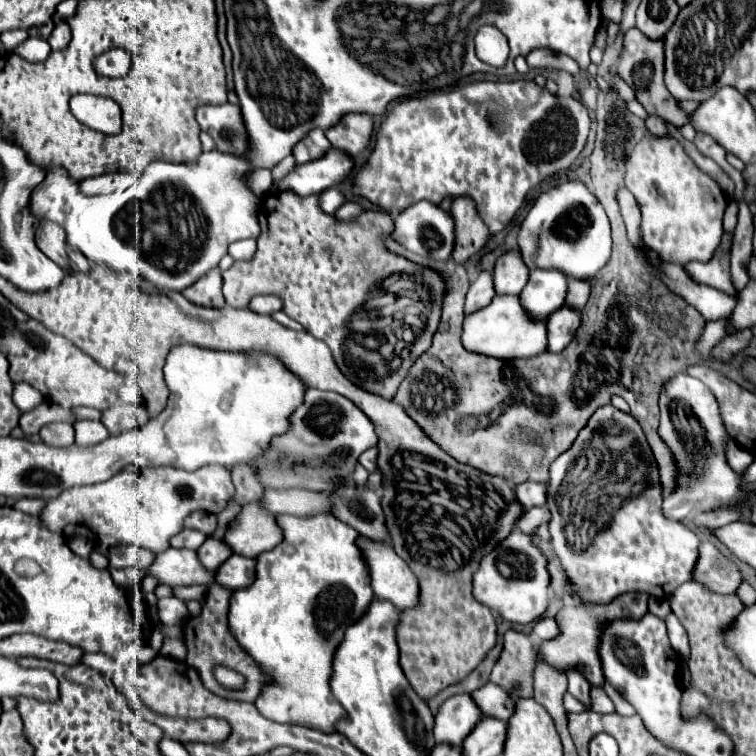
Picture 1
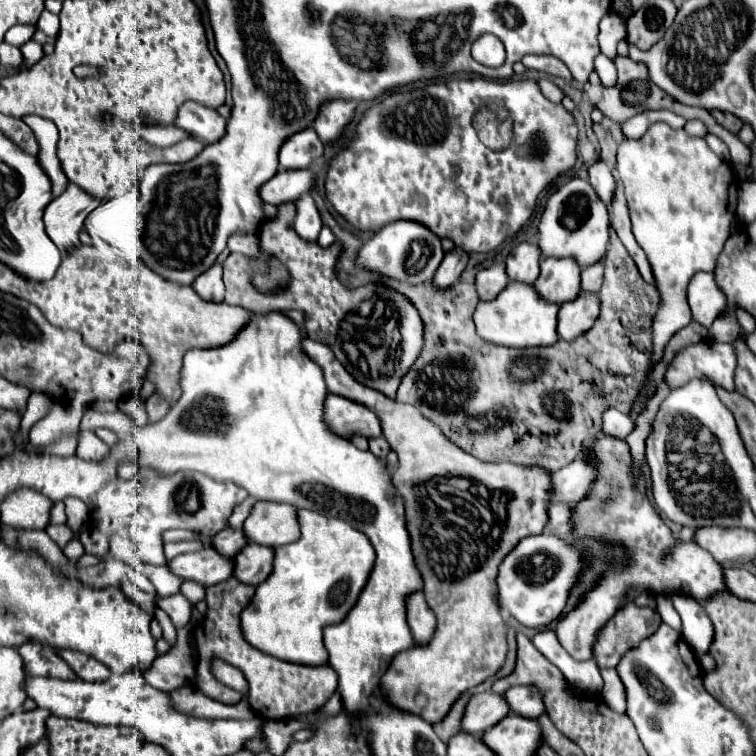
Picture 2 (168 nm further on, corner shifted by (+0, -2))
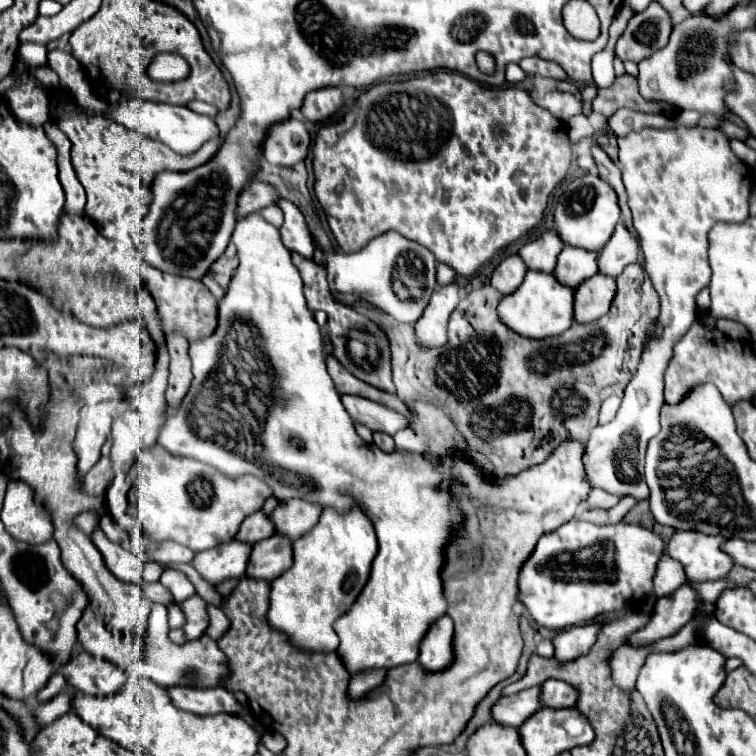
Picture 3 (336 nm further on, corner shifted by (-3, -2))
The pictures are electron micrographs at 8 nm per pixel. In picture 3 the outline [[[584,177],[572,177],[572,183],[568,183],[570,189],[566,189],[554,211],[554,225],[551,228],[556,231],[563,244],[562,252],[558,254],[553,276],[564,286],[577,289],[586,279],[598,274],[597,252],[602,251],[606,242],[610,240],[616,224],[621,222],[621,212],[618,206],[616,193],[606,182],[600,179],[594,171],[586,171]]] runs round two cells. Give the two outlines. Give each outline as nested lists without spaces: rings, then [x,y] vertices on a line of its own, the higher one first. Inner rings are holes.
[[[586,171],[584,177],[572,177],[572,183],[568,183],[570,189],[566,189],[554,211],[554,225],[551,228],[556,231],[558,237],[565,245],[583,247],[583,249],[599,252],[610,240],[616,224],[621,222],[621,212],[618,206],[616,193],[606,182],[600,179],[599,174],[594,171]]]
[[[565,245],[558,254],[553,276],[562,285],[575,290],[586,279],[598,274],[597,257],[597,252]]]

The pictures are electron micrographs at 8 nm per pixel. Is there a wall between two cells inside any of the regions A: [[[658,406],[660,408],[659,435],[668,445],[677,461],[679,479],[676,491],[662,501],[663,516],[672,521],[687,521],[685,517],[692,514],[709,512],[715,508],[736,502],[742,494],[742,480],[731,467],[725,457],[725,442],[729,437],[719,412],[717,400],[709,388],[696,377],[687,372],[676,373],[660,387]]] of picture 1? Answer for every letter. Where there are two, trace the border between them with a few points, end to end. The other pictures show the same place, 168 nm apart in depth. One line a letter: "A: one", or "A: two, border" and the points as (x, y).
A: one

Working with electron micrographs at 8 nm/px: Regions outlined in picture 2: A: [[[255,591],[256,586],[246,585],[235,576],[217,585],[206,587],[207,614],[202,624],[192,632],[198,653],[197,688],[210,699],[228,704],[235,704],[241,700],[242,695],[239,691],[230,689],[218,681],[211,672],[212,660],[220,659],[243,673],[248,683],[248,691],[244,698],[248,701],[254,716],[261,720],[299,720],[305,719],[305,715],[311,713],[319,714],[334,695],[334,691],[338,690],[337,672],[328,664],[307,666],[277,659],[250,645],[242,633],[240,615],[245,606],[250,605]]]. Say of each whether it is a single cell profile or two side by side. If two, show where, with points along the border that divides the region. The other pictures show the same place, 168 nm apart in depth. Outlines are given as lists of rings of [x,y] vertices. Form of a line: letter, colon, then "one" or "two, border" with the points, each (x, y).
A: one

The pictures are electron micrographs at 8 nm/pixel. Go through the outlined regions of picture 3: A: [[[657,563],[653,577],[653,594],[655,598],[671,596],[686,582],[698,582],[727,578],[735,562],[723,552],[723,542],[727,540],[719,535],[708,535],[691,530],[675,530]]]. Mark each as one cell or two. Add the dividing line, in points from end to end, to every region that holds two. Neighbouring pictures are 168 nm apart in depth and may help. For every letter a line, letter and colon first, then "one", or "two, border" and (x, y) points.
A: two, border (665, 549), (666, 553), (682, 566), (687, 581)

